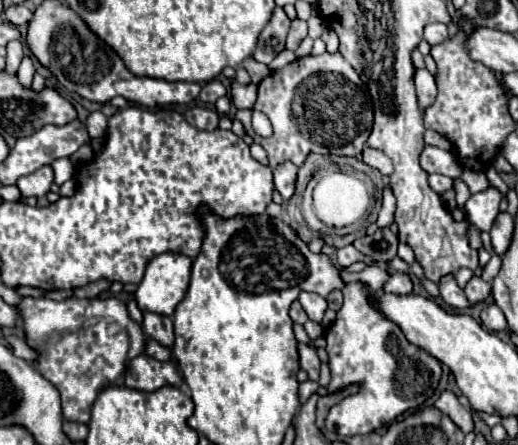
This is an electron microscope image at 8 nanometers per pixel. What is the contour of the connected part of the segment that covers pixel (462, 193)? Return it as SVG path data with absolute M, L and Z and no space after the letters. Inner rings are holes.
M455 179L455 191L457 191L457 207L459 207L461 211L465 211L463 207L465 207L465 201L471 197L471 193L469 193L467 185L465 185L461 179Z

